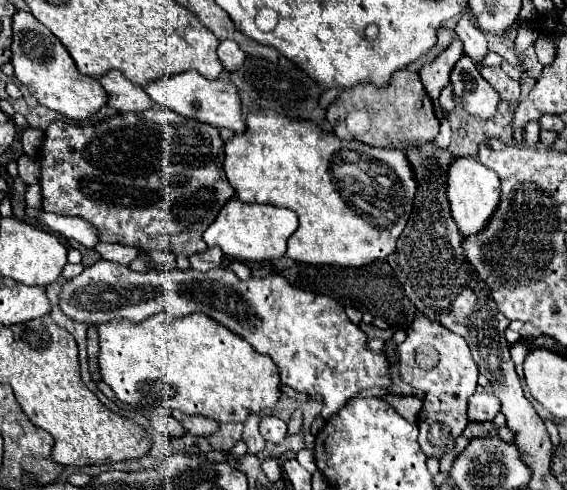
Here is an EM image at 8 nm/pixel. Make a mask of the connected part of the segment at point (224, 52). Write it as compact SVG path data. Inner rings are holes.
M229 39L219 41L217 55L219 55L225 71L237 69L237 67L241 67L241 61L245 61L245 53L241 51L241 47L235 41L229 41Z

